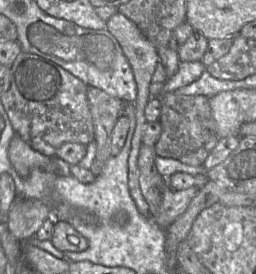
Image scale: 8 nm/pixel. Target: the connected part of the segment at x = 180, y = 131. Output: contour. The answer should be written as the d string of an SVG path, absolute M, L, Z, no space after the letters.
M162 92L159 122L162 130L154 145L157 156L172 158L191 166L203 166L206 158L221 139L212 116L209 97L204 95L183 95Z

